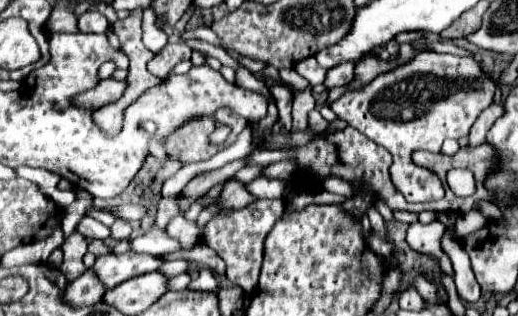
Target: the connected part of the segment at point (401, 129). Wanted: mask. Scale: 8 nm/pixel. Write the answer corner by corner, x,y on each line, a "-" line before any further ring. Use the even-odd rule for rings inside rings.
425,52
425,54
417,54
409,64
377,76
365,88
343,94
337,102
331,104
331,110
337,114
337,118
345,120
349,126
353,126
361,134
365,134
369,140
385,146
391,152
393,159
391,168
389,168
391,180
393,180
395,188
409,202
431,202
431,200
441,200
441,196
445,194
445,188
432,170
419,167
412,161
411,152
413,150
439,152
443,140
447,140
447,138
459,140
459,138
467,136
473,122
479,118
479,114
485,110
485,106
489,106
493,102
493,94
495,94
495,80
473,58

